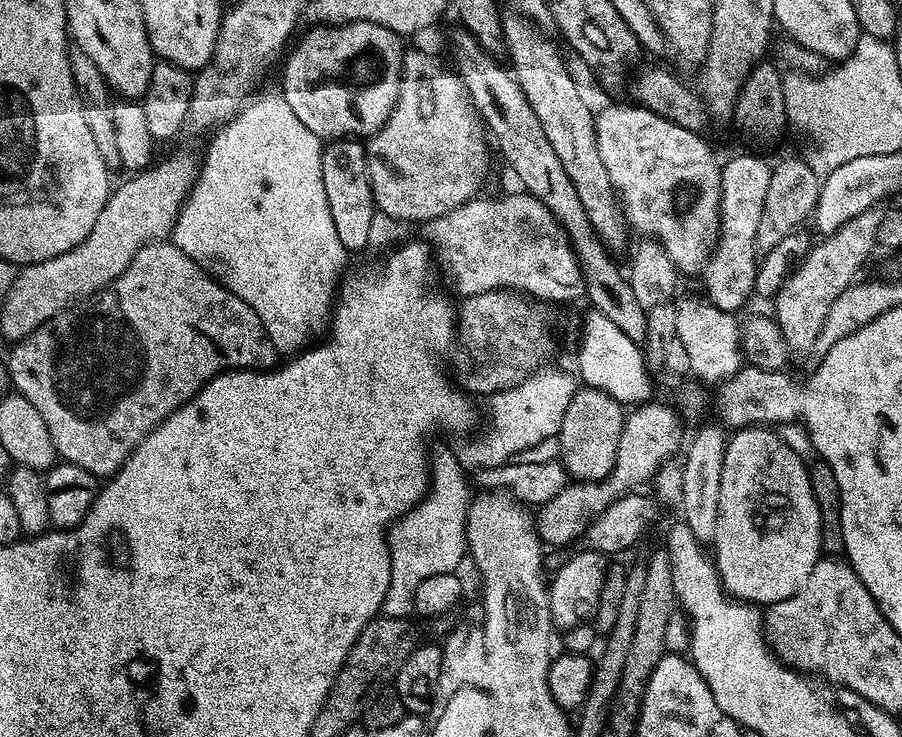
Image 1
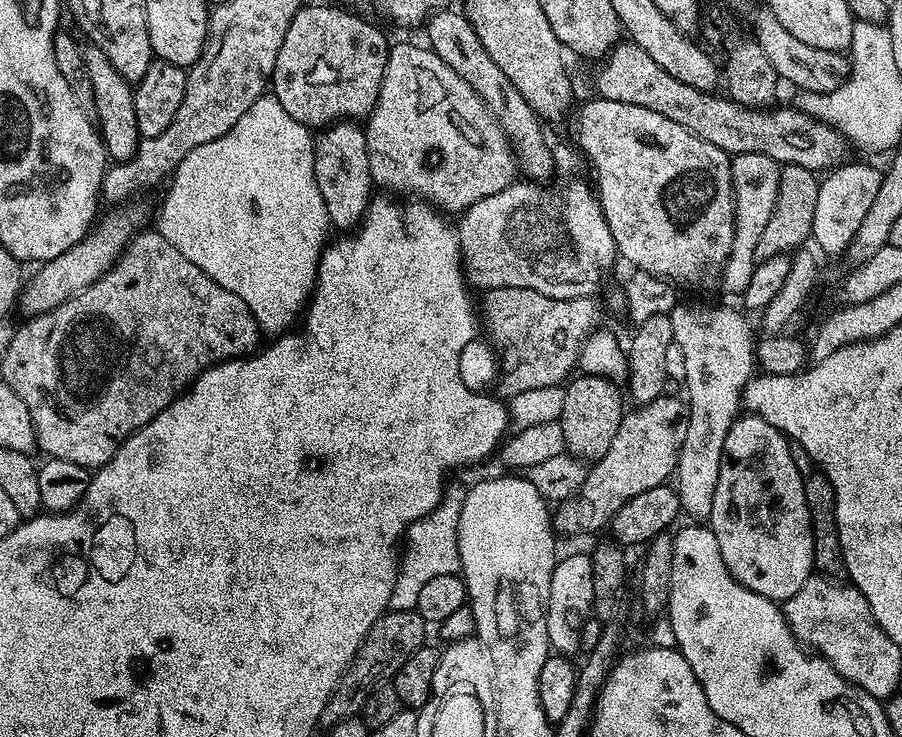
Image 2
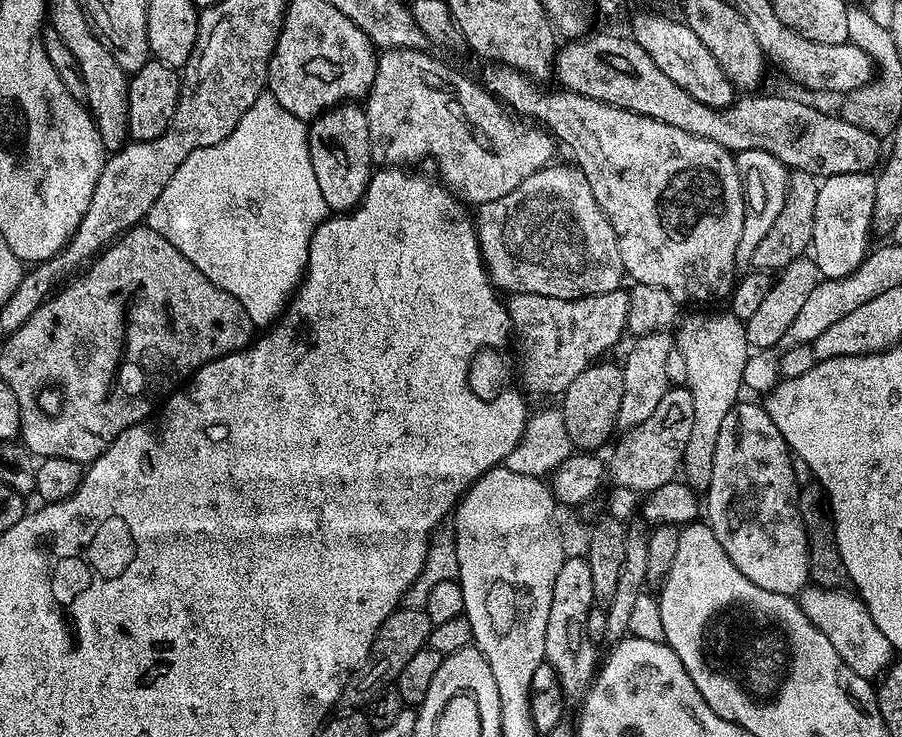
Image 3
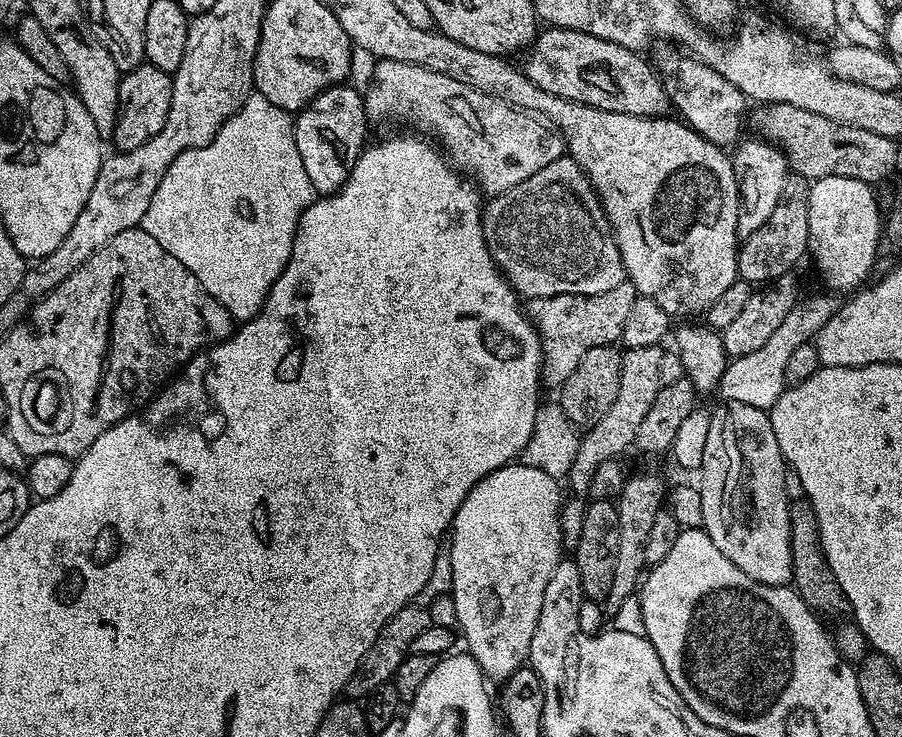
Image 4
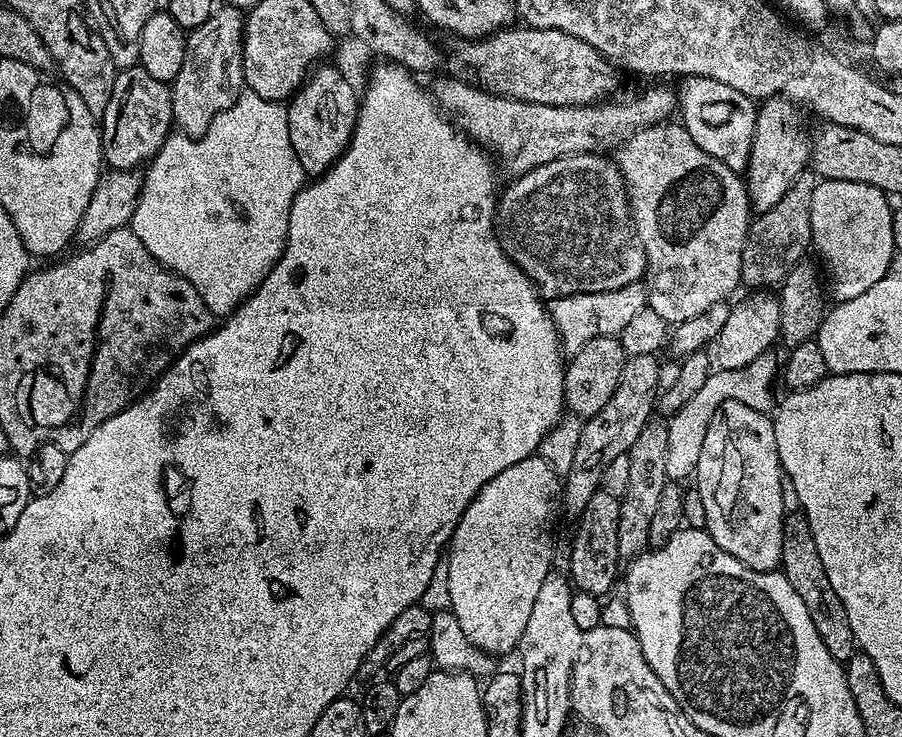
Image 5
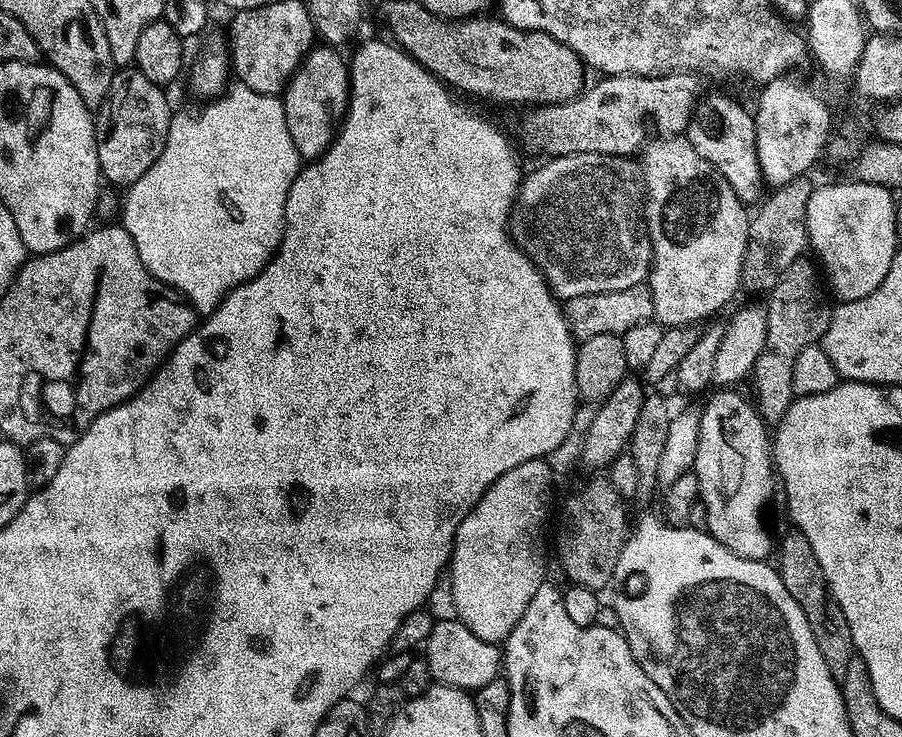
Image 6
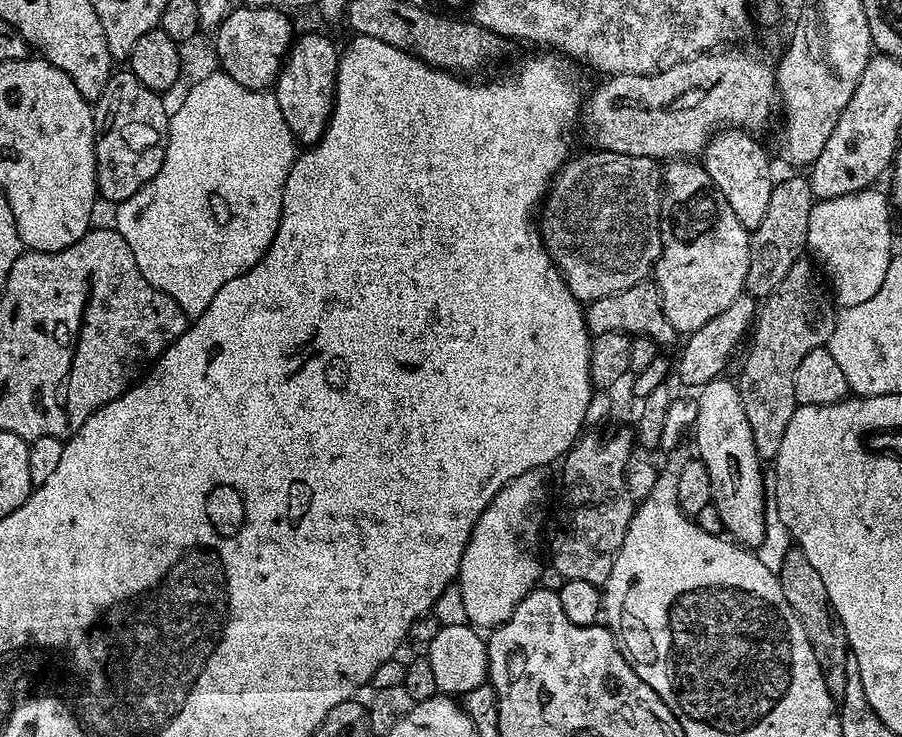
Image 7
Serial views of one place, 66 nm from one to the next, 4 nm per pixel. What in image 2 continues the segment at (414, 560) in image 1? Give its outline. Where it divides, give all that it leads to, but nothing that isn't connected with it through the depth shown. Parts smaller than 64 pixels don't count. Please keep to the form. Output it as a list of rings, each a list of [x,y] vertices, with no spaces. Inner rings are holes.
[[[449,483],[436,509],[408,527],[406,547],[400,557],[400,573],[396,579],[394,594],[390,594],[388,603],[391,611],[411,612],[415,610],[422,586],[426,586],[432,578],[442,578],[442,574],[454,576],[459,573],[458,518],[462,518],[462,502],[466,502],[465,485]]]

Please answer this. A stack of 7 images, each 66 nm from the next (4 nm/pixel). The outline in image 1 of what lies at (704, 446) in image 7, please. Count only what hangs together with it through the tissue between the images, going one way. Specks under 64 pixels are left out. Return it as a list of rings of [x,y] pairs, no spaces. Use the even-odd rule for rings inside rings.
[[[749,426],[733,431],[724,445],[722,490],[718,502],[718,526],[714,541],[716,573],[733,600],[767,606],[800,593],[810,570],[822,558],[822,518],[808,477],[809,465],[768,426]]]

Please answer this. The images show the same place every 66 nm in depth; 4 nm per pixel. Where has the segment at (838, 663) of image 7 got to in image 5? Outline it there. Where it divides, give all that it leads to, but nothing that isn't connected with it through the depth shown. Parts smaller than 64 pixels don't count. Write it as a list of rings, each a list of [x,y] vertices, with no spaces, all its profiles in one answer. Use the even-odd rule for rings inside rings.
[[[799,510],[789,511],[784,517],[780,568],[790,586],[798,590],[798,598],[806,602],[806,610],[810,610],[814,630],[818,630],[818,638],[822,638],[826,650],[830,650],[835,660],[846,662],[852,657],[852,653],[857,651],[854,630],[850,630],[850,618],[846,618],[846,606],[842,606],[838,594],[834,594],[834,586],[830,586],[830,578],[826,578],[826,570],[822,570],[822,558],[818,558],[818,545],[814,542],[810,522]]]

